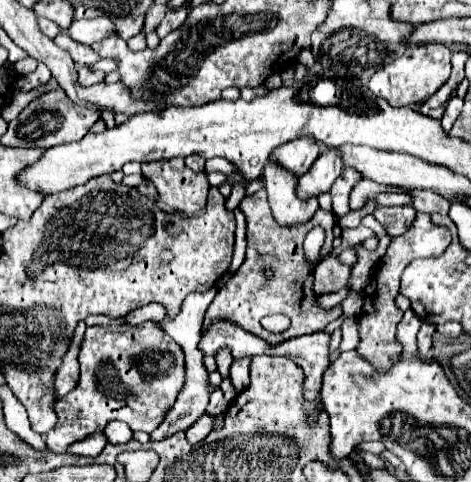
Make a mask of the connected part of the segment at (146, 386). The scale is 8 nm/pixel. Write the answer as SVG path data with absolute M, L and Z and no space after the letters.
M144 322L144 324L138 324L138 326L128 326L128 324L124 324L124 326L118 326L118 328L114 328L114 330L112 330L110 326L92 326L92 328L86 328L86 338L84 338L84 344L82 344L82 350L80 350L80 372L82 372L82 376L80 376L78 388L76 388L74 392L70 392L70 396L60 398L58 404L56 404L58 428L54 428L54 430L50 430L50 432L46 434L46 446L50 446L54 452L66 452L70 444L74 444L74 442L78 442L78 440L82 440L82 438L86 438L86 436L90 436L90 434L94 434L94 432L104 430L104 426L106 426L110 420L122 420L122 422L126 422L134 432L136 432L136 430L144 430L144 432L156 430L156 428L162 424L166 412L170 410L170 404L174 404L178 392L182 390L184 385L184 352L182 352L182 348L160 328L158 322Z

